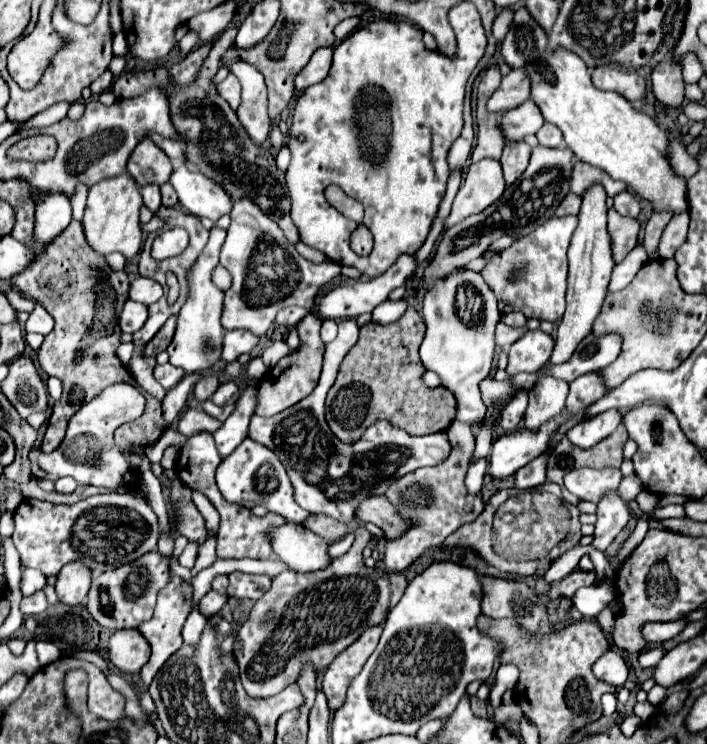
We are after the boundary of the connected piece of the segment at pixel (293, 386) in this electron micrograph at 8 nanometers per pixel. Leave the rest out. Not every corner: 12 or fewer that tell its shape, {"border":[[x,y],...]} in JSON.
{"border":[[312,312],[296,326],[300,350],[258,384],[258,416],[294,406],[316,388],[324,342]]}

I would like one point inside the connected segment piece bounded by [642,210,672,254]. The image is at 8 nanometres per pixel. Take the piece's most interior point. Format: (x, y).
(658, 220)

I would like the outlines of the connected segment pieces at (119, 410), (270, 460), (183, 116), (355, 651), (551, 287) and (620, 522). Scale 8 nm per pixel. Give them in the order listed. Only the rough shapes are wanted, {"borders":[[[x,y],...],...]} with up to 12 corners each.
{"borders":[[[108,386],[70,418],[54,452],[32,448],[40,478],[116,490],[136,474],[112,438],[146,398]],[[246,438],[222,458],[228,502],[262,504],[290,522],[310,516],[270,448]],[[238,22],[196,84],[168,96],[192,170],[248,196],[296,244],[284,172],[210,84]],[[368,628],[326,668],[322,690],[330,712],[374,652],[382,628]],[[576,216],[550,218],[500,252],[484,282],[526,318],[566,306]],[[608,492],[598,504],[592,548],[606,552],[630,520],[628,502]]]}

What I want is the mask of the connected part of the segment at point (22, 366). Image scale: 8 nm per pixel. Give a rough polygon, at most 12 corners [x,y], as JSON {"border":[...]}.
{"border":[[28,356],[10,364],[2,392],[22,418],[48,408]]}

